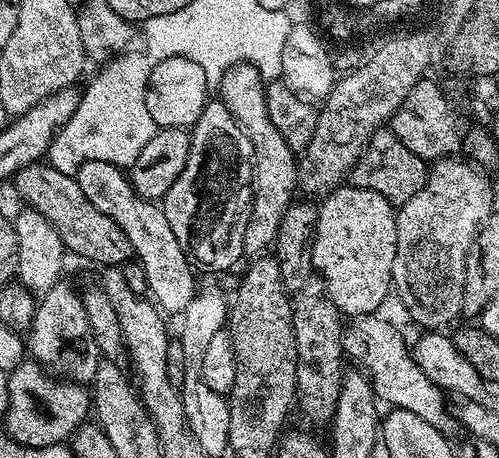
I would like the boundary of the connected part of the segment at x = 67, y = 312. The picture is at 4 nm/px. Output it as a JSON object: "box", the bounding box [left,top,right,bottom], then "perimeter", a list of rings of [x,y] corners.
{"box":[25,282,101,386],"perimeter":[[[58,282],[35,305],[35,321],[25,336],[30,359],[43,366],[48,373],[64,381],[87,386],[97,373],[101,353],[89,330],[89,314],[85,314],[82,295],[71,284]]]}

